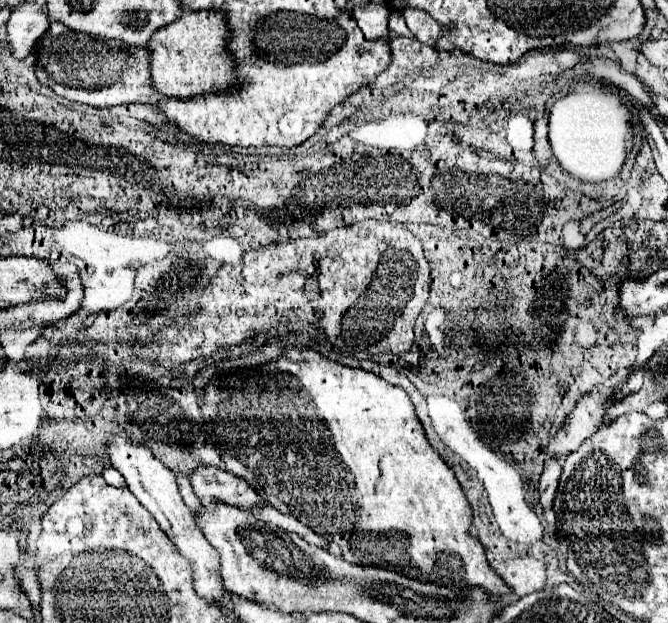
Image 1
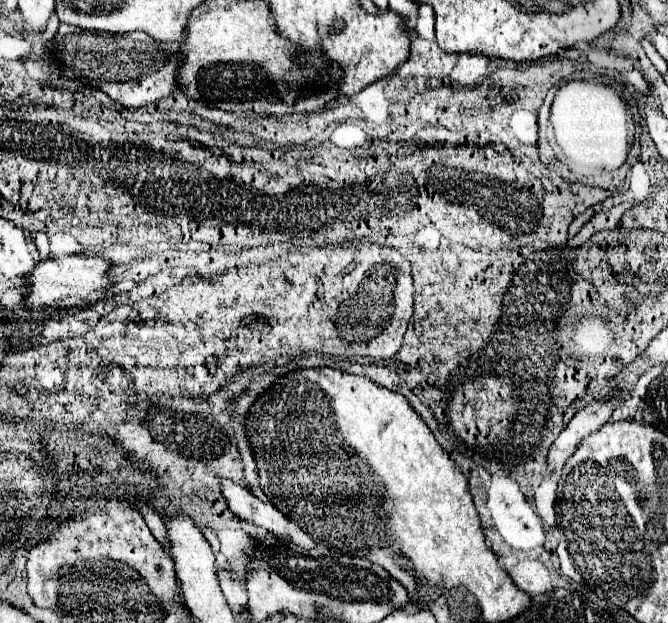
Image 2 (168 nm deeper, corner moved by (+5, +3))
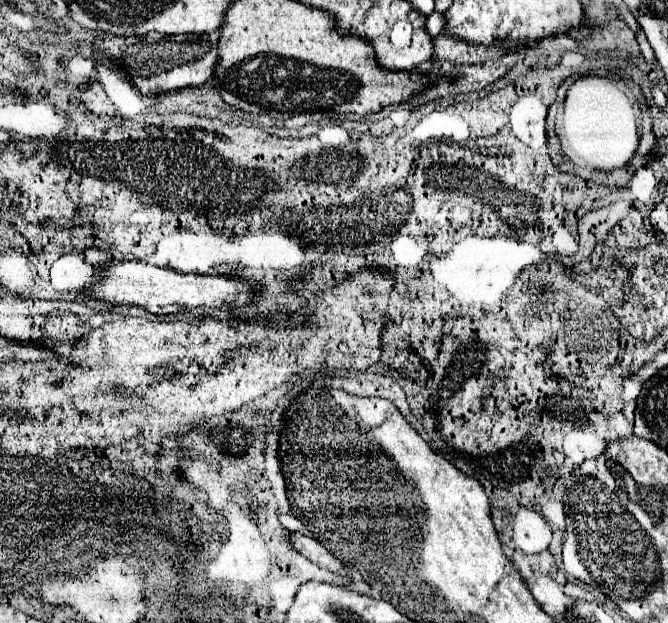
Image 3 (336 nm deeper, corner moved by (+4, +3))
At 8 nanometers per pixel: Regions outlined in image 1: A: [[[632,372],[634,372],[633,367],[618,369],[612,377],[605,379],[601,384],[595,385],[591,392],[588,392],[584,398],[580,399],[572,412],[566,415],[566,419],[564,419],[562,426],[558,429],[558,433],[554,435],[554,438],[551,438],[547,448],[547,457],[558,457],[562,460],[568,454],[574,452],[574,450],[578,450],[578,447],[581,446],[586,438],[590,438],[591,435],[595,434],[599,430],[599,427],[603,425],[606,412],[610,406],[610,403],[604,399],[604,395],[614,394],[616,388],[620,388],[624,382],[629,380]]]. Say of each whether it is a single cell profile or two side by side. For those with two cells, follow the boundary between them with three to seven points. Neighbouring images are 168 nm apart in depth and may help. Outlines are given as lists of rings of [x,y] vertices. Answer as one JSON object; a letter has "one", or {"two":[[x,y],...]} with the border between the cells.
{"A":"one"}

